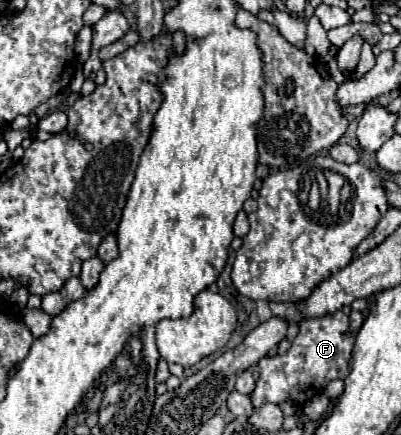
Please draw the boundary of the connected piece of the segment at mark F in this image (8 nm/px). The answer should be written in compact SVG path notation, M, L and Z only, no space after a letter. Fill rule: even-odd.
M342 310L318 318L306 318L300 324L300 332L286 354L276 354L258 362L260 378L256 382L256 390L252 392L252 406L260 408L266 402L280 404L284 398L300 404L308 402L310 398L320 394L330 380L348 376L352 346L354 334L350 332L348 316Z

